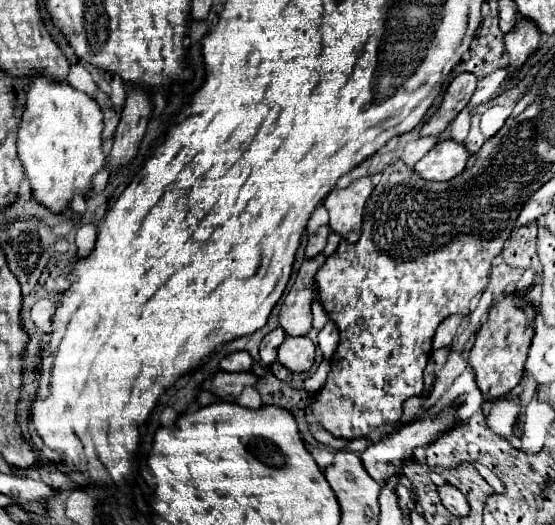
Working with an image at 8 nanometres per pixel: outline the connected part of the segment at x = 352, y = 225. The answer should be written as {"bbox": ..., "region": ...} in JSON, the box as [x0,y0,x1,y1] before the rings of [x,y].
{"bbox":[324,176,372,244],"region":[[[362,176],[354,180],[348,188],[332,190],[324,200],[324,206],[330,212],[330,228],[352,244],[360,238],[364,206],[372,190],[372,178]]]}

